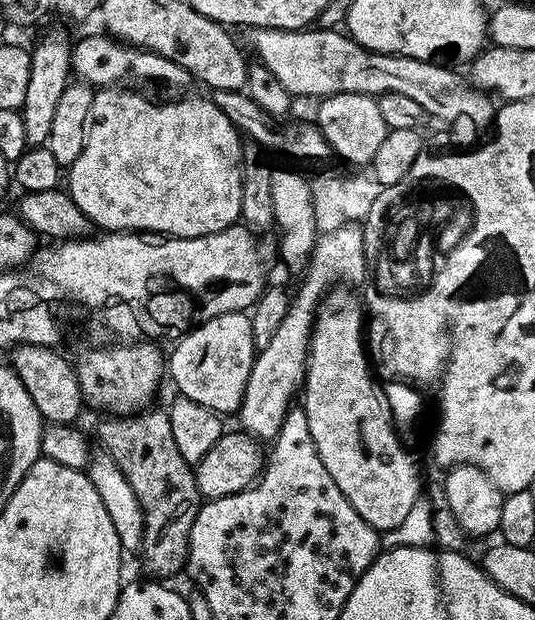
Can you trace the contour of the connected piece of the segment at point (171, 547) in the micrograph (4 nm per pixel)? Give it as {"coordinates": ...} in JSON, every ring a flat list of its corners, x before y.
{"coordinates":[[148,407,130,415,107,415,96,427,98,448,113,455,113,463,121,467,137,503,143,512,144,574,155,579,171,579,174,573,182,574,187,563,189,535,193,531,193,519,197,519,201,498,195,482,195,470,177,451,173,439,173,427,169,423,167,409]]}

